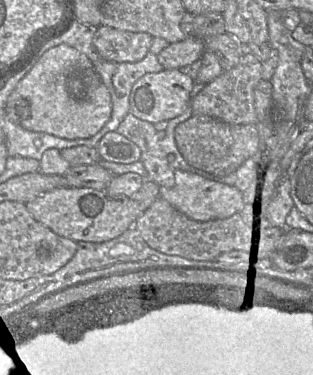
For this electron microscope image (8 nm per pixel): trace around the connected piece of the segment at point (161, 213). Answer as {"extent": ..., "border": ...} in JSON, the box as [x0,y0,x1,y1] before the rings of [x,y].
{"extent":[134,196,256,260],"border":[[[158,196],[136,219],[134,225],[146,243],[160,252],[197,260],[214,260],[224,252],[240,250],[255,258],[256,234],[245,224],[240,213],[223,219],[197,221],[178,211]]]}

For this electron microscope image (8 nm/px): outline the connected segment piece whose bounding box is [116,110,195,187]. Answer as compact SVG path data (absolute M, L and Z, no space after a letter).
M186 110L181 115L168 121L166 135L163 139L159 140L156 136L156 129L153 123L141 120L135 117L131 112L128 112L124 119L119 124L116 131L136 144L140 151L140 160L146 169L146 180L151 180L157 183L160 187L172 187L174 185L174 171L176 169L190 171L195 173L195 168L191 166L179 152L174 130L183 121L187 120L193 115L192 111Z

